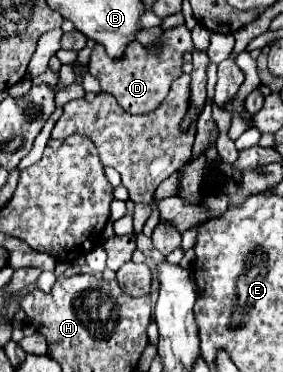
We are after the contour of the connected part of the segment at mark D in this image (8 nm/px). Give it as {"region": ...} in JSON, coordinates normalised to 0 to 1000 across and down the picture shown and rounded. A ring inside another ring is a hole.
{"region":[[[629,67],[615,78],[594,78],[572,89],[572,99],[537,121],[509,126],[488,110],[459,110],[431,153],[382,153],[367,142],[367,126],[339,116],[318,148],[318,202],[353,218],[353,234],[367,250],[389,250],[410,261],[410,272],[466,304],[509,304],[551,293],[580,261],[594,255],[594,239],[608,218],[643,196],[643,142],[686,137],[671,83],[650,67]]]}

